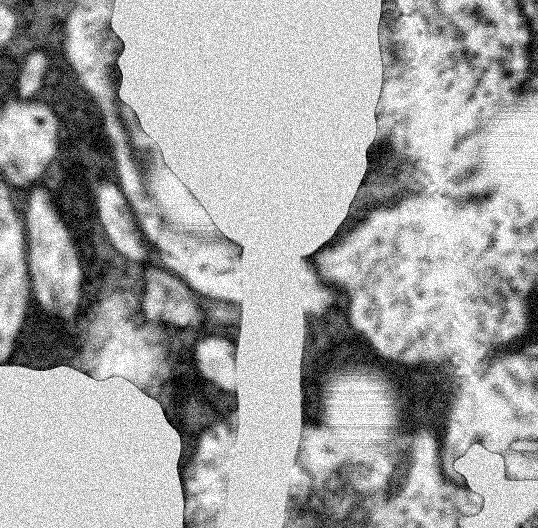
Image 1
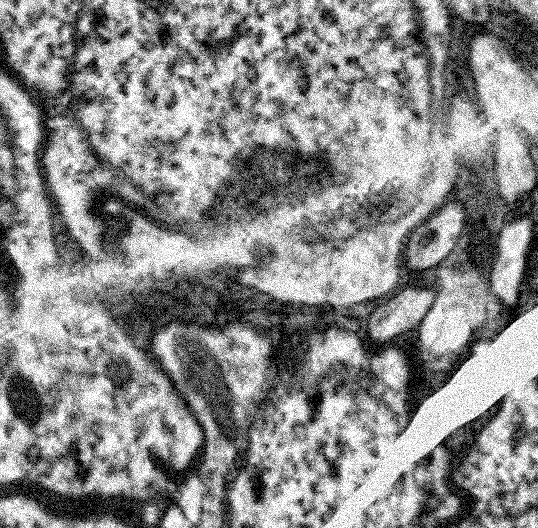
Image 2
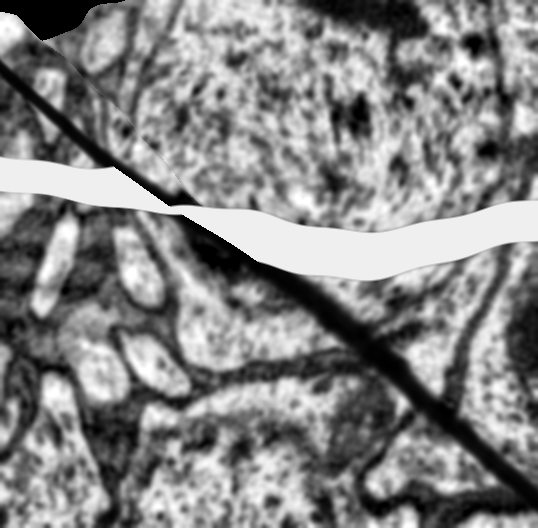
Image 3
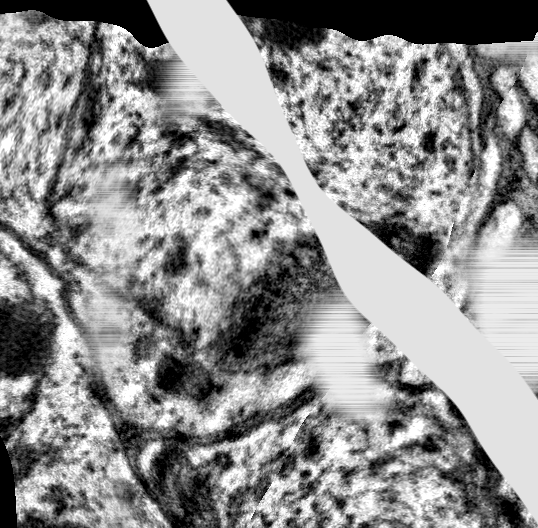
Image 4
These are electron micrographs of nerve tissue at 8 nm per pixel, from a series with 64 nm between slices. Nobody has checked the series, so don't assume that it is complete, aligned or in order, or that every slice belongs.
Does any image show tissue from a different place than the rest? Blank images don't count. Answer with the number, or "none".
none

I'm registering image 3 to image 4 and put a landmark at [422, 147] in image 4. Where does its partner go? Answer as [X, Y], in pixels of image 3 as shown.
[186, 122]

